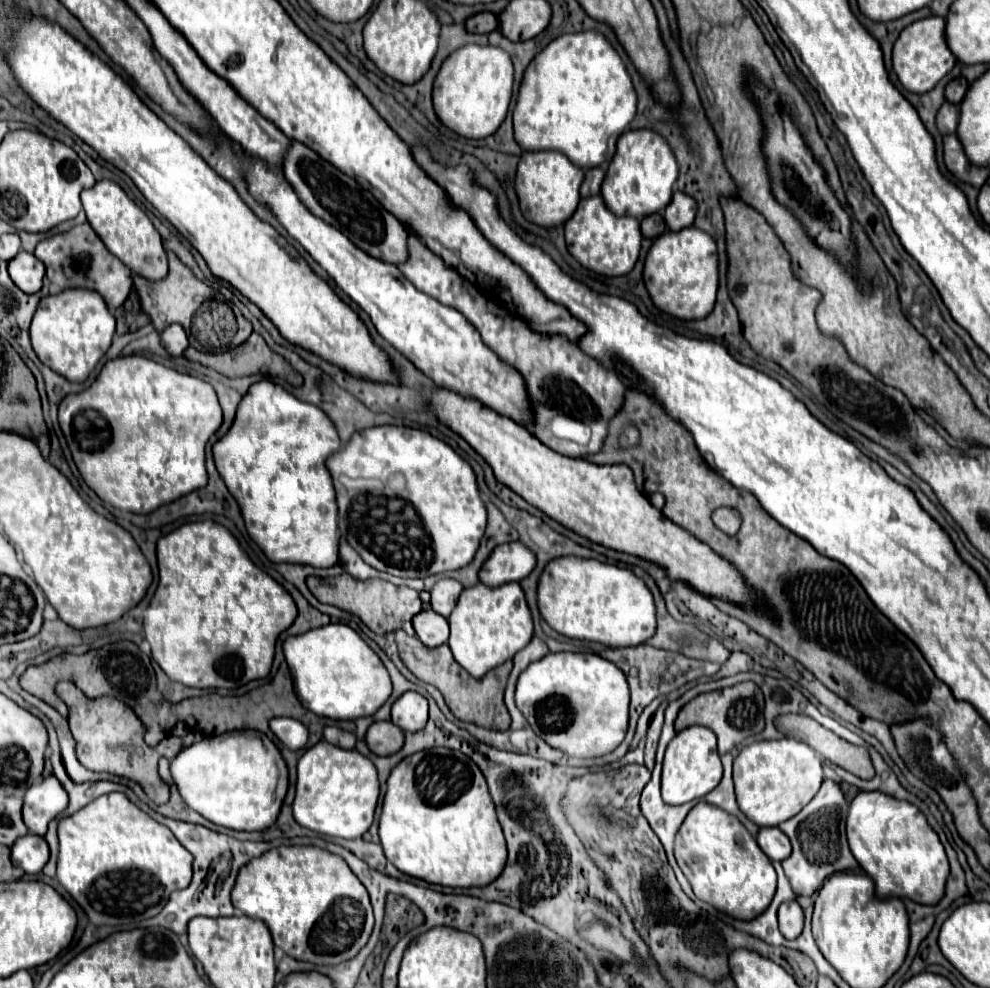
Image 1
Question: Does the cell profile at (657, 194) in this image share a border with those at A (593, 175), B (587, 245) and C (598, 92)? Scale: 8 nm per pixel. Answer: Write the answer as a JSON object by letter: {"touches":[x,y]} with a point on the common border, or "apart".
{"A":{"touches":[603,180]},"B":{"touches":[614,212]},"C":{"touches":[616,146]}}

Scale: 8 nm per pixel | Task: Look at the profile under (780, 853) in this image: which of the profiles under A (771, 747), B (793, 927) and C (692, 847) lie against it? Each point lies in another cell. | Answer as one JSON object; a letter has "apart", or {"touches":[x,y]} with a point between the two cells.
{"A":{"touches":[768,826]},"B":"apart","C":{"touches":[762,850]}}

